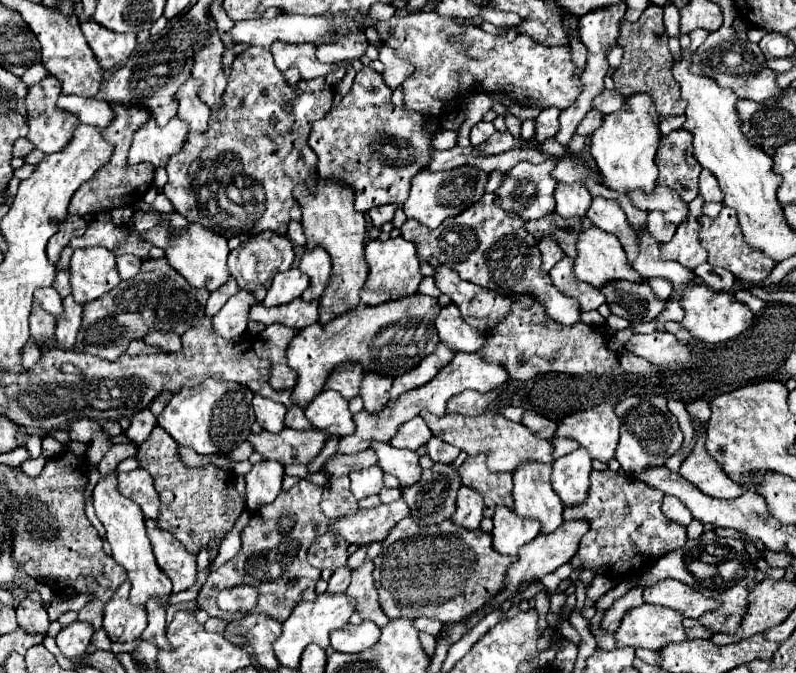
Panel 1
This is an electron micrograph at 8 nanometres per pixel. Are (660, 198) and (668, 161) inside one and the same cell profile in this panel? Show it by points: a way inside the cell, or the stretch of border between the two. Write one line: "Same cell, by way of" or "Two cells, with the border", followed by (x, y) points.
Two cells, with the border (656, 186), (674, 189), (679, 193), (681, 199), (688, 204)

